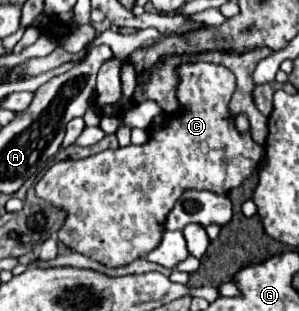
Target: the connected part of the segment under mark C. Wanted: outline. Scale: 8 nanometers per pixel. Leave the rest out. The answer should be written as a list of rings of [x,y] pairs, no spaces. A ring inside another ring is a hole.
[[[206,61],[180,63],[176,73],[180,79],[176,85],[180,111],[172,113],[170,121],[166,121],[162,129],[154,129],[144,145],[128,145],[114,151],[108,149],[80,161],[58,161],[50,165],[42,179],[36,183],[36,195],[40,199],[66,209],[68,213],[62,229],[58,231],[58,241],[68,249],[82,253],[106,267],[130,265],[134,259],[148,255],[160,245],[164,237],[166,215],[184,191],[198,189],[224,195],[238,187],[258,167],[258,161],[264,155],[264,147],[256,145],[250,133],[240,133],[234,125],[234,119],[230,117],[228,101],[236,89],[232,73],[222,65]]]

